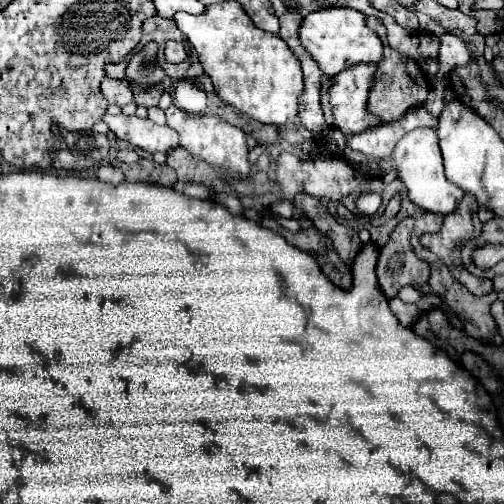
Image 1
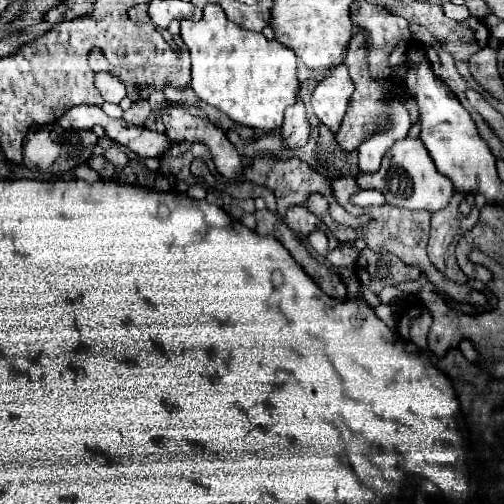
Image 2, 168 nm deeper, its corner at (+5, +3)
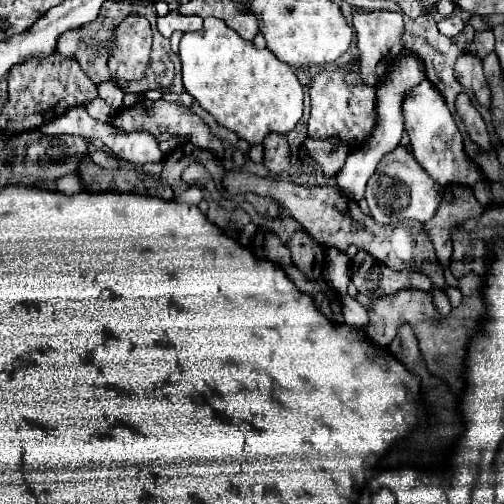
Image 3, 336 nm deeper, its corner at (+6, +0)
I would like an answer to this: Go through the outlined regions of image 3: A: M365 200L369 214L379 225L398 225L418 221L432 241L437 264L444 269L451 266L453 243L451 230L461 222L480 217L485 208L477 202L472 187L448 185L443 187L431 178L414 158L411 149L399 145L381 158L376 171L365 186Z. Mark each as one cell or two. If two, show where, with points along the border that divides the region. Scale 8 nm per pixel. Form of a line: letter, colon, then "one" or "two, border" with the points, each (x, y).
A: two, border (445, 187), (442, 190), (441, 201), (435, 213), (423, 223)

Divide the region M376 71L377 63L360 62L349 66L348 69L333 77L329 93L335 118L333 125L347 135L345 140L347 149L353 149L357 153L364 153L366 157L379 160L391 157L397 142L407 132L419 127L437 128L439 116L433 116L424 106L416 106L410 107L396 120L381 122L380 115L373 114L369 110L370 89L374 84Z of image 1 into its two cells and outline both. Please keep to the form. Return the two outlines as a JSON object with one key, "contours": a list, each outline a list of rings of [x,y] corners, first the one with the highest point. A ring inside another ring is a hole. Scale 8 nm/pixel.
{"contours":[[[[360,62],[354,66],[349,66],[343,72],[333,77],[330,86],[330,105],[334,115],[333,125],[341,130],[345,135],[357,134],[368,128],[380,125],[380,115],[373,114],[369,110],[370,89],[374,84],[374,74],[377,71],[377,63]]],[[[424,106],[410,107],[396,120],[381,122],[378,126],[347,135],[345,145],[347,149],[364,153],[366,157],[387,159],[404,134],[419,127],[435,129],[438,123],[439,116],[433,116]]]]}

